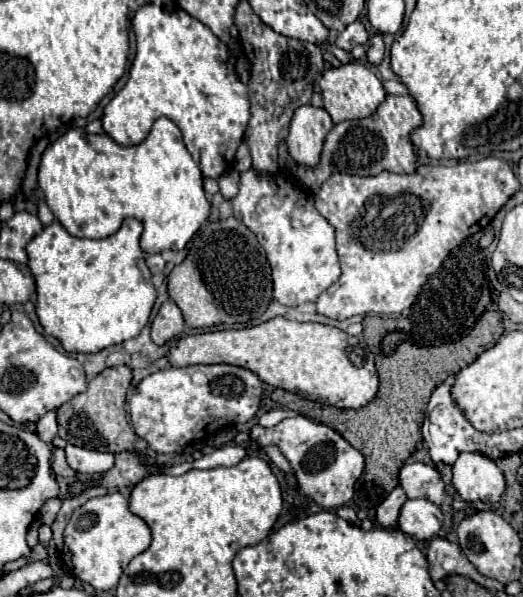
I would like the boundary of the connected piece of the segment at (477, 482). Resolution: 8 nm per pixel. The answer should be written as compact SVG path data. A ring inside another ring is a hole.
M460 453L452 465L452 483L464 501L496 503L502 499L506 483L494 459L480 453Z

